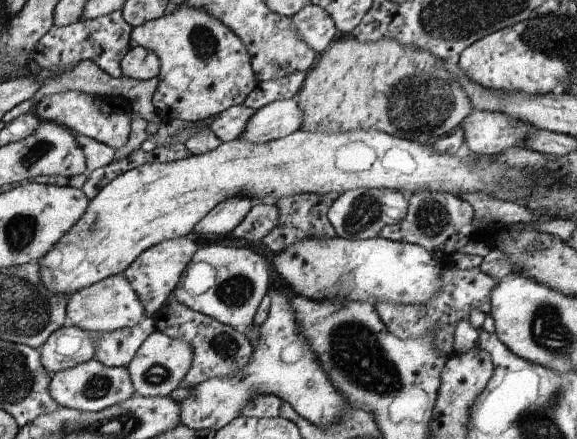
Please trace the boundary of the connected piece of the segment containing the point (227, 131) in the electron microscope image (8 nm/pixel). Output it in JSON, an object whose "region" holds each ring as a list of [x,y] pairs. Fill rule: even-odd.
{"region":[[[244,104],[232,106],[212,121],[212,131],[223,142],[238,140],[246,131],[246,125],[254,113],[256,113],[255,109],[248,109]]]}

